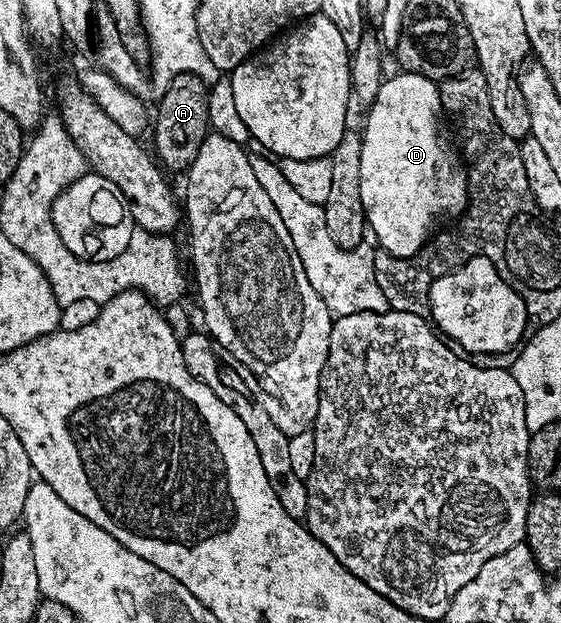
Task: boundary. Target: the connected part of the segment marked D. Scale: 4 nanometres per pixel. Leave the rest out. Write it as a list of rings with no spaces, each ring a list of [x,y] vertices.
[[[399,71],[397,75],[391,80],[390,77],[383,79],[376,98],[368,106],[370,117],[366,120],[366,129],[362,128],[360,132],[360,201],[363,203],[365,223],[378,239],[377,247],[394,256],[414,257],[425,249],[422,247],[425,246],[430,231],[441,220],[446,220],[449,216],[461,217],[466,211],[466,184],[462,184],[462,171],[466,165],[442,129],[444,113],[438,84],[411,72]]]

